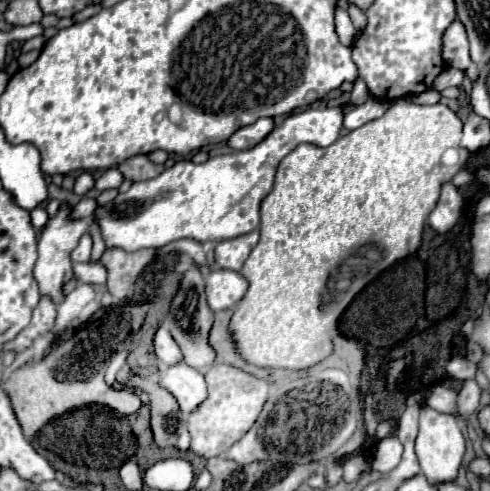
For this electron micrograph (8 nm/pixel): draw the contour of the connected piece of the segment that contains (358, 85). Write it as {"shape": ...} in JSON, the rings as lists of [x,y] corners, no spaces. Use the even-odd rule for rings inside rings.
{"shape":[[[356,78],[356,80],[354,80],[354,90],[352,90],[350,102],[352,102],[352,104],[364,104],[368,98],[370,98],[370,92],[368,92],[366,84],[362,82],[362,78]]]}

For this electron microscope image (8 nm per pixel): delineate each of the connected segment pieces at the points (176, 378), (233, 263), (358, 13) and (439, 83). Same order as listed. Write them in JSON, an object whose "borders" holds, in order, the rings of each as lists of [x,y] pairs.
{"borders":[[[[184,360],[172,366],[162,366],[158,370],[158,384],[176,398],[182,412],[194,410],[194,406],[206,398],[204,376]]],[[[258,230],[232,238],[232,240],[222,240],[216,244],[216,264],[218,268],[226,270],[240,270],[244,260],[250,256],[252,248],[258,244]]],[[[350,4],[348,6],[349,16],[358,31],[361,31],[365,28],[367,24],[367,19],[362,10],[360,10],[357,6]]],[[[444,68],[444,70],[436,76],[432,88],[444,90],[444,88],[448,88],[448,86],[458,86],[458,84],[462,84],[462,80],[464,80],[464,76],[462,76],[460,70],[456,70],[456,68]]]]}

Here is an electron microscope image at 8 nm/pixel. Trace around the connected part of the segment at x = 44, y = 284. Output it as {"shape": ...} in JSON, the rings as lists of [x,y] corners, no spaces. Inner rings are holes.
{"shape":[[[62,206],[60,212],[58,212],[58,216],[52,218],[52,220],[48,220],[48,224],[44,226],[44,230],[42,230],[40,238],[38,238],[38,260],[36,260],[36,266],[34,266],[34,278],[38,282],[40,294],[52,298],[52,302],[56,306],[60,306],[64,302],[64,298],[66,298],[64,284],[74,278],[70,252],[78,244],[78,238],[82,234],[86,234],[86,232],[88,232],[88,222],[82,222],[82,220],[74,220],[72,222],[68,218],[68,206]]]}

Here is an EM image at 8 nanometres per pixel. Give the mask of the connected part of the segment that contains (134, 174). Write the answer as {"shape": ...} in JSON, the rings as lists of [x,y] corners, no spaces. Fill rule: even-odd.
{"shape":[[[134,156],[118,166],[118,170],[124,174],[124,178],[132,182],[142,182],[148,178],[154,178],[156,174],[164,172],[162,164],[154,164],[148,160],[148,156]]]}

